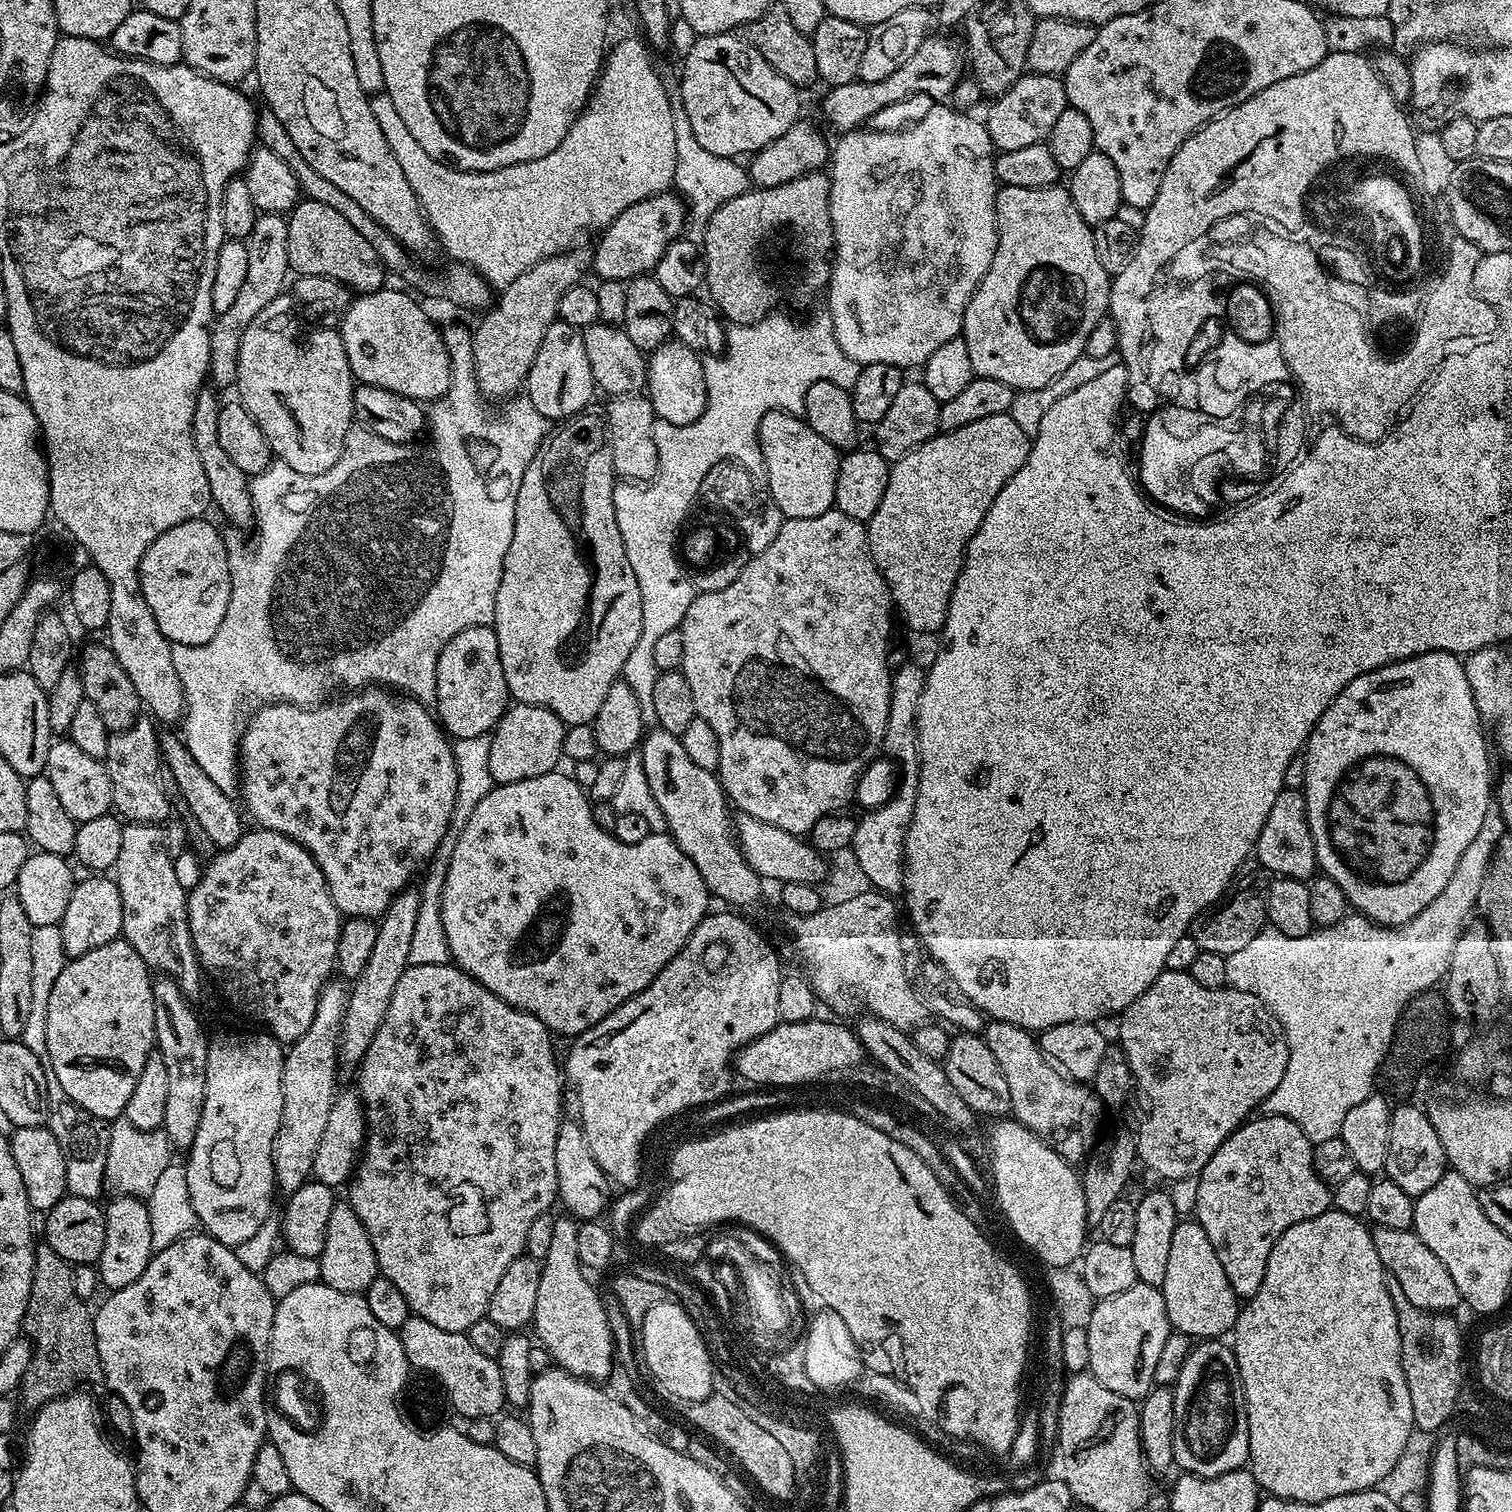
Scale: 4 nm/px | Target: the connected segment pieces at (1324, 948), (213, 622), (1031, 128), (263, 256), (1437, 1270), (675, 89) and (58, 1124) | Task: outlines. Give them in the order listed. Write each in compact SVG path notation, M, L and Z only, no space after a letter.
M1489 806L1474 842L1470 842L1462 858L1458 858L1458 866L1454 866L1454 874L1450 874L1450 882L1446 882L1442 894L1438 894L1422 914L1397 928L1383 928L1359 914L1344 916L1342 922L1334 922L1329 928L1317 927L1302 938L1290 938L1277 928L1266 926L1243 950L1224 957L1228 984L1246 994L1254 994L1284 1027L1288 1043L1286 1074L1282 1074L1282 1082L1278 1082L1274 1094L1268 1096L1267 1111L1293 1120L1312 1145L1339 1136L1346 1114L1350 1114L1358 1102L1373 1095L1372 1083L1388 1055L1400 1013L1412 997L1435 989L1436 983L1447 977L1454 942L1458 942L1469 923L1468 915L1474 912L1482 890L1482 878L1486 878L1498 842L1505 835L1500 809Z
M208 518L187 520L170 530L166 530L146 550L140 563L140 589L146 594L146 606L158 622L169 644L182 646L202 646L218 634L222 618L226 618L226 606L230 606L232 593L232 571L228 565L228 545L225 533L220 533Z
M1025 74L1010 86L1002 95L995 97L988 108L986 127L992 139L993 149L1000 152L1022 150L1022 146L1034 146L1047 141L1054 122L1069 108L1064 81L1058 76L1038 76Z
M280 214L257 215L250 234L246 237L248 246L248 263L246 278L234 303L226 311L219 313L210 325L210 362L208 375L211 383L235 385L238 370L238 350L242 346L242 334L246 334L246 326L254 322L254 318L274 298L285 295L284 283L290 277L288 267L288 221Z
M1373 1227L1371 1229L1374 1250L1378 1250L1378 1258L1382 1262L1385 1273L1391 1279L1397 1280L1406 1298L1414 1302L1427 1312L1443 1312L1445 1314L1453 1311L1455 1304L1461 1303L1458 1286L1454 1286L1454 1278L1450 1278L1450 1270L1442 1266L1442 1261L1438 1259L1438 1254L1418 1238L1414 1230L1403 1232L1402 1230L1386 1230L1385 1228Z
M679 83L667 85L668 101L671 104L671 113L674 117L674 188L686 201L687 207L700 222L707 221L709 216L716 213L717 207L726 203L730 198L738 198L738 194L749 191L750 177L745 165L735 159L718 154L710 154L694 138L694 130L690 127L690 118L686 118L686 110L682 102L682 90Z
M50 1064L45 1065L46 1074L45 1096L48 1102L48 1118L46 1126L58 1138L63 1148L64 1161L66 1162L67 1193L74 1197L87 1200L99 1199L101 1190L104 1190L104 1176L106 1166L106 1150L109 1146L109 1127L90 1114L82 1110L77 1103L70 1100L66 1090L59 1085L58 1076Z

